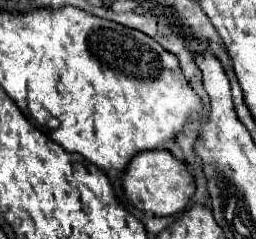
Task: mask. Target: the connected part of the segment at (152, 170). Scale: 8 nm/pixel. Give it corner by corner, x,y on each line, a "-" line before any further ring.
158,150
158,152
136,154
122,176
122,184
128,202
138,210
152,212
154,216
174,216
186,210
190,198
194,196
196,182
182,160
172,156
168,150

